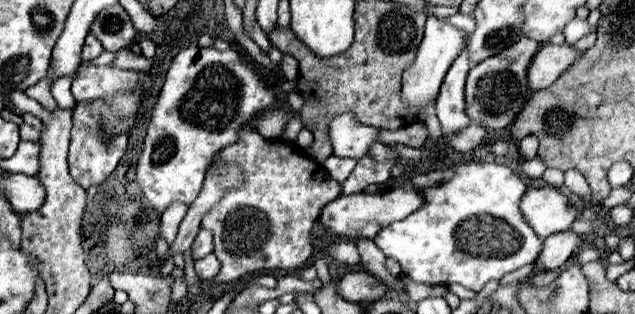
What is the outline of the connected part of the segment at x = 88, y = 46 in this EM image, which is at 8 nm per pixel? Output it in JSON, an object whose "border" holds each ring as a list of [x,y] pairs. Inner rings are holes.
{"border":[[[88,34],[86,42],[84,42],[84,50],[82,50],[82,60],[94,60],[94,58],[98,58],[102,52],[104,52],[102,44],[100,44],[92,34]]]}

